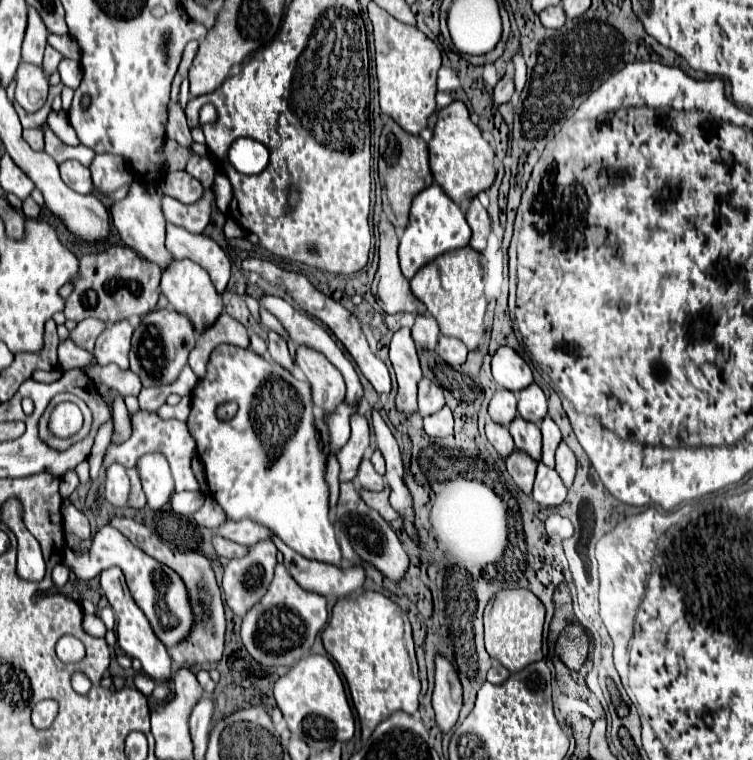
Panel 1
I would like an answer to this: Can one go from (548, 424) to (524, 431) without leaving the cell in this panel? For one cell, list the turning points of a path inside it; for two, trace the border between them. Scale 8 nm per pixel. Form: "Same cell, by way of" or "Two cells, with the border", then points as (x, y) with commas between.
Two cells, with the border (539, 424), (541, 434), (543, 437), (541, 462)

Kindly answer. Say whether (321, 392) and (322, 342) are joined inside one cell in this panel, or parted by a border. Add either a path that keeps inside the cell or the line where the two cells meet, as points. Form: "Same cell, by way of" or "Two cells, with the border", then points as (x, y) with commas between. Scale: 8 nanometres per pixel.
Two cells, with the border (298, 344), (305, 343), (307, 346), (313, 347), (322, 355), (325, 355), (330, 363), (340, 371), (346, 386), (343, 402)

